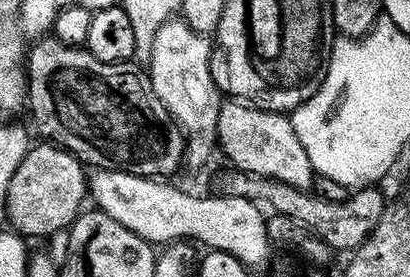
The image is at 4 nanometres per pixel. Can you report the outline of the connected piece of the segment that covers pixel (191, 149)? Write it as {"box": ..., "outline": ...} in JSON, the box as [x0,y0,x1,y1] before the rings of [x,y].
{"box":[147,17,223,167],"outline":[[[174,17],[159,25],[147,60],[147,74],[153,91],[159,101],[163,101],[170,117],[185,136],[184,162],[193,167],[203,166],[208,161],[209,154],[218,146],[217,122],[223,95],[217,90],[211,77],[210,58],[210,40],[197,31],[192,31],[184,19]]]}

